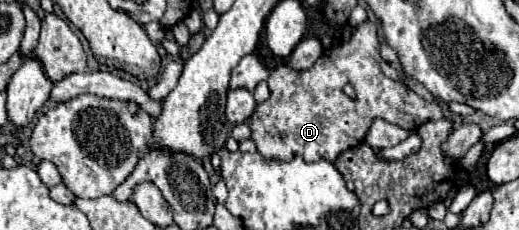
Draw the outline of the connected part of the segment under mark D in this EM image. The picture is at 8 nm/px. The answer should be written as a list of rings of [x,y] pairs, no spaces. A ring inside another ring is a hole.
[[[364,22],[360,24],[350,40],[344,40],[336,46],[332,46],[328,52],[324,52],[316,64],[310,70],[304,72],[294,72],[288,66],[280,66],[272,70],[268,86],[270,86],[270,98],[264,104],[258,104],[252,118],[250,118],[250,128],[252,128],[252,140],[258,146],[258,152],[264,158],[278,158],[278,160],[292,160],[296,154],[300,154],[306,162],[314,160],[330,160],[334,162],[344,150],[358,146],[364,142],[364,136],[372,124],[374,118],[382,118],[390,124],[396,124],[408,132],[414,132],[420,124],[428,120],[440,120],[442,118],[442,108],[436,102],[428,102],[420,98],[416,92],[410,92],[406,86],[398,84],[396,80],[390,80],[382,70],[380,70],[380,42],[376,34],[374,22]],[[350,84],[356,92],[356,98],[348,98],[342,88]]]

